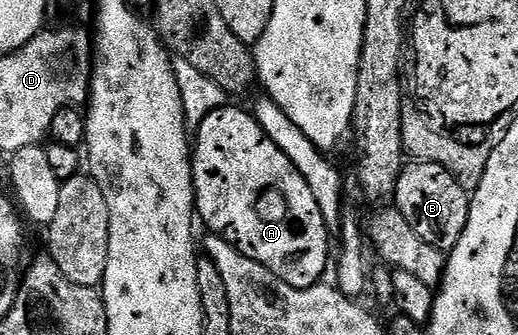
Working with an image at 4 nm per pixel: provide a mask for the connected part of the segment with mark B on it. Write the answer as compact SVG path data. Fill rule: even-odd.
M410 160L402 164L397 186L393 188L395 208L411 223L411 231L436 249L453 249L467 225L470 194L457 182L455 175L439 163Z

